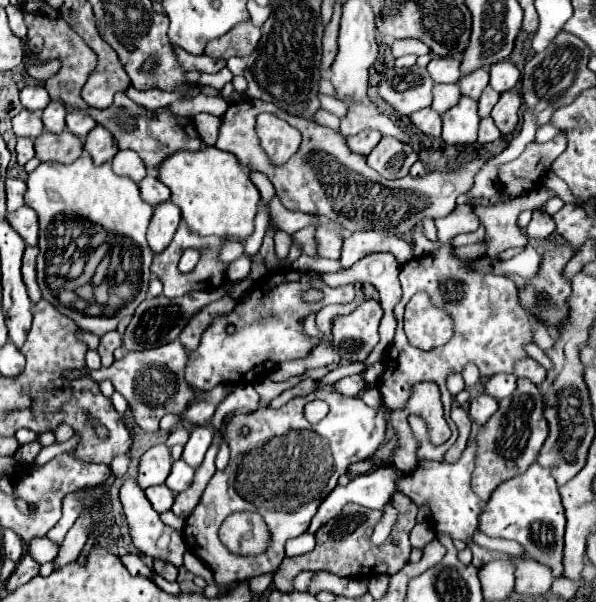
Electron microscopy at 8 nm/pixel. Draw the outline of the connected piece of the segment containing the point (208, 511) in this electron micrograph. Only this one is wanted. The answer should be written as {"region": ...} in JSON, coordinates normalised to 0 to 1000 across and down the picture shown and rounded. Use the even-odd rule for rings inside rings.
{"region":[[[537,650],[513,659],[493,659],[470,679],[433,679],[426,686],[389,689],[376,706],[386,769],[376,782],[359,786],[336,836],[312,862],[305,885],[315,915],[356,945],[366,972],[460,952],[477,929],[477,902],[517,879],[534,839],[564,809],[567,792],[581,786],[584,772],[617,762],[644,736],[651,683],[644,669],[617,676],[604,659]],[[527,663],[554,669],[550,689],[530,706],[517,703],[510,693],[510,673]],[[406,706],[419,709],[416,726],[403,726]],[[393,849],[430,849],[450,869],[456,905],[436,925],[399,925],[366,899],[366,875]]]}

